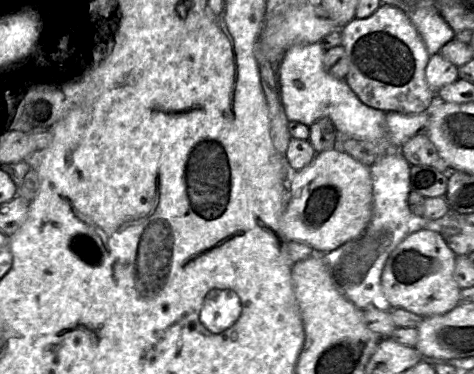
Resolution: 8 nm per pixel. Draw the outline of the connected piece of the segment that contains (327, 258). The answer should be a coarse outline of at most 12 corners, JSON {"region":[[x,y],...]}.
{"region":[[398,153],[369,168],[370,223],[322,256],[356,307],[389,311],[381,275],[411,233],[439,232],[408,205],[411,165]]}

